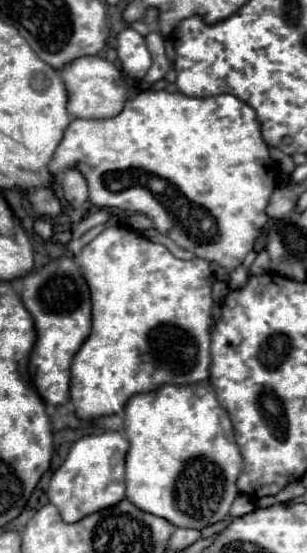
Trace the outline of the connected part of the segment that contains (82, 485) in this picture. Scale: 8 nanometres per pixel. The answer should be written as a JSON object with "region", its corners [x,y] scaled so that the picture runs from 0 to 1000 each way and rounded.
{"region":[[[378,779],[332,787],[280,787],[235,805],[215,834],[169,859],[156,881],[156,902],[169,913],[189,917],[215,946],[248,946],[300,928],[384,913],[404,902],[410,812],[417,812],[417,797]]]}

